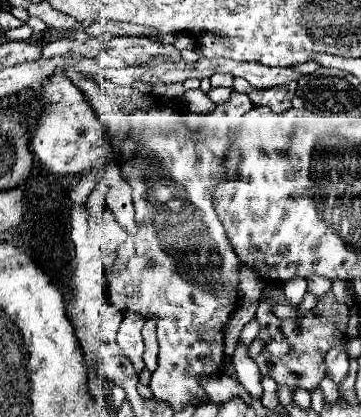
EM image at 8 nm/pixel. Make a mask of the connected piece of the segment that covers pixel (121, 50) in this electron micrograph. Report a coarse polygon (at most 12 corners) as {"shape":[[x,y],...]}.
{"shape":[[114,37],[104,45],[112,57],[144,65],[156,53],[180,57],[174,45],[150,37]]}

